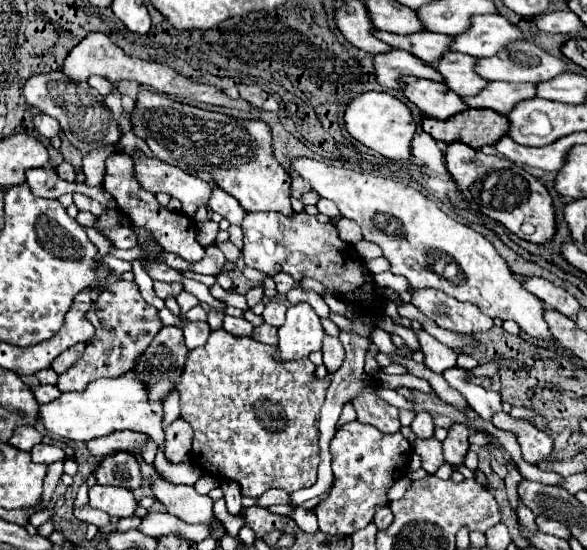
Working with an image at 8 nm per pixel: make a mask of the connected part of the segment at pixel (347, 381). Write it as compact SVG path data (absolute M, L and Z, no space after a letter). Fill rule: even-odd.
M340 330L340 336L338 336L338 338L340 338L340 342L342 342L344 348L346 348L346 360L344 360L344 364L340 366L340 370L332 374L332 382L330 382L330 388L328 388L328 394L326 394L326 402L324 402L324 406L322 406L322 416L320 416L320 424L318 424L318 428L320 428L320 440L318 440L318 444L320 444L320 462L322 462L322 464L318 466L318 480L316 480L314 486L290 494L290 498L292 498L292 504L290 504L290 506L298 506L298 504L302 504L302 502L306 502L306 500L310 500L310 498L318 498L324 490L328 490L328 486L330 486L330 482L332 482L330 440L334 438L338 416L340 416L340 412L342 412L342 406L348 402L348 398L352 398L352 394L360 394L360 390L364 390L364 382L362 382L362 374L364 374L364 354L366 354L366 348L368 348L370 340L358 336L356 332L344 332L344 330Z

